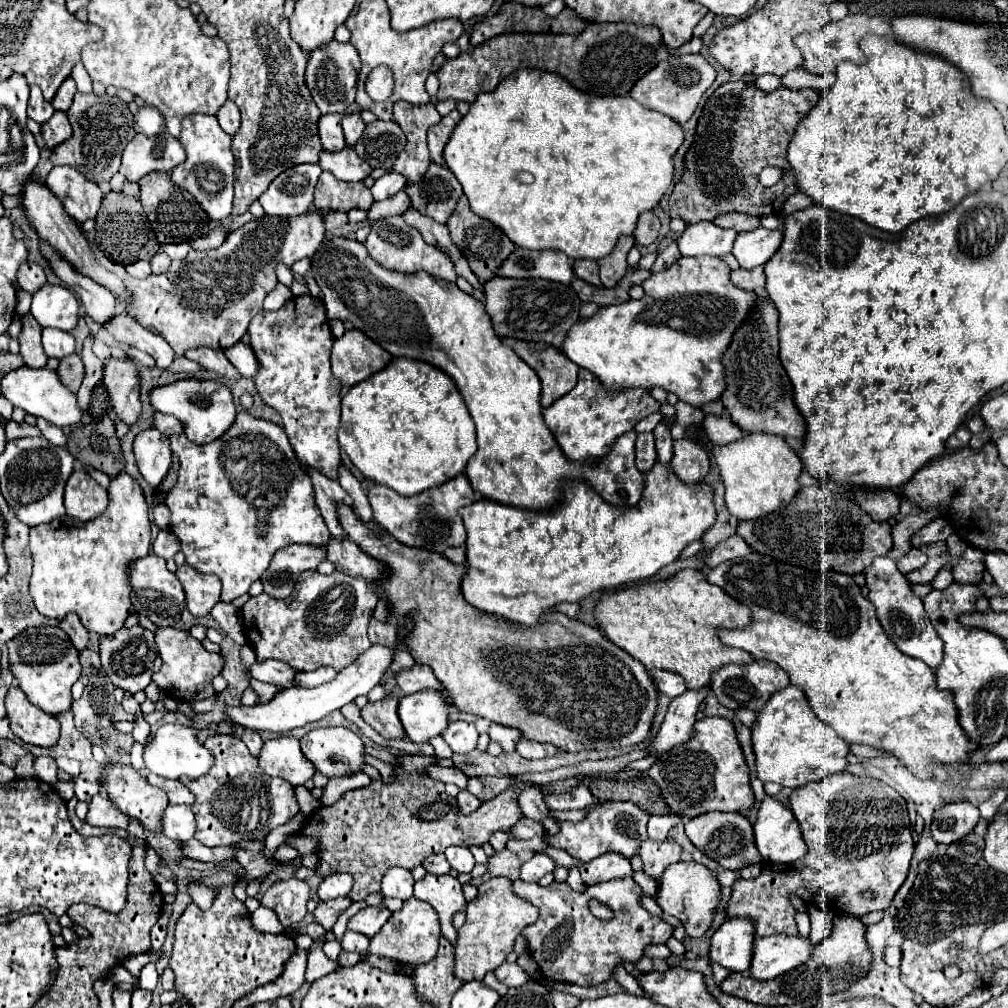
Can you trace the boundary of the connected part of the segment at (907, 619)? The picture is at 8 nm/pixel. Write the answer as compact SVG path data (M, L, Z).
M877 557L871 567L865 571L867 589L869 589L869 601L877 609L877 619L881 627L885 629L887 637L897 645L899 651L903 651L909 657L925 661L931 669L937 669L943 659L943 641L935 633L923 603L915 593L911 591L911 583L905 579L905 575L897 569L895 561L889 557Z

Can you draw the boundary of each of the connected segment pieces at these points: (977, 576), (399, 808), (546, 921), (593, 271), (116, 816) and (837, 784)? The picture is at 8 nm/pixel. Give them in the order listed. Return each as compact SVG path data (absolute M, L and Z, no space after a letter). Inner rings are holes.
M959 559L953 567L955 583L973 583L973 585L977 585L977 583L981 583L983 569L985 569L983 563L973 563L973 561L967 561L967 559Z
M395 755L397 765L391 765L395 781L383 783L381 779L373 779L367 787L351 789L347 791L335 805L331 807L319 807L311 817L307 817L305 827L301 833L315 835L319 839L317 851L321 857L321 863L317 867L317 873L321 877L329 877L333 873L349 873L355 879L355 885L351 889L351 897L355 901L365 899L369 893L375 893L381 889L381 879L391 867L405 867L413 869L423 863L433 853L443 853L449 845L461 845L461 847L481 847L489 841L489 837L497 831L509 831L521 817L523 811L517 803L517 789L507 789L499 797L485 801L479 805L475 813L461 813L457 807L455 797L449 797L443 789L441 781L433 781L425 775L425 767L435 763L435 757L421 757L421 755Z
M633 877L597 883L587 887L583 893L573 891L567 883L553 881L551 885L541 887L539 883L525 883L517 879L515 893L539 909L539 921L525 927L521 935L527 939L533 959L537 961L543 977L549 981L567 981L583 987L599 985L611 979L615 967L623 963L637 963L649 945L667 943L673 935L673 925L641 907L643 893ZM593 897L613 911L611 919L603 921L591 915L589 899Z
M579 259L579 261L573 261L573 271L575 271L575 275L579 277L579 279L583 279L583 281L589 281L589 283L593 283L593 285L601 285L601 281L599 281L599 265L597 265L597 261L593 261L593 259Z
M103 793L91 799L85 821L95 827L119 827L119 829L125 829L127 833L133 833L139 839L145 839L143 825L139 825L139 821L135 821L133 817L119 813L119 807Z
M837 773L825 777L823 781L811 781L811 785L801 785L789 797L791 811L797 817L803 837L807 843L807 855L787 867L763 867L761 875L755 879L737 879L733 883L733 895L727 905L729 917L735 915L749 915L755 921L757 937L767 935L795 935L795 909L789 903L789 895L795 893L807 901L807 905L815 905L819 909L829 911L831 915L849 913L861 919L865 913L871 911L885 911L897 889L907 879L909 861L913 855L913 839L911 839L911 825L905 799L899 797L875 797L875 787L879 783L861 783L857 775L851 773ZM873 889L877 893L875 899L863 899L861 891Z

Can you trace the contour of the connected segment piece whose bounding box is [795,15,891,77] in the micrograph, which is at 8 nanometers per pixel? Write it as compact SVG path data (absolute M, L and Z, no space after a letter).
M847 15L841 21L831 21L825 27L811 31L811 33L801 33L795 37L795 45L803 53L805 59L805 69L817 75L833 75L835 67L863 67L865 65L865 53L859 49L859 41L865 35L879 35L885 37L891 33L891 25L883 21L881 17L867 17L867 15Z

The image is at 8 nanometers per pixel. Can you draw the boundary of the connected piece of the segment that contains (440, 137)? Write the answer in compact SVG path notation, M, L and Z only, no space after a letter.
M449 113L437 125L433 125L427 131L427 143L429 143L429 151L431 151L433 163L445 165L445 161L443 161L443 149L447 145L447 139L449 139L451 131L459 123L459 119L461 119L461 113Z

